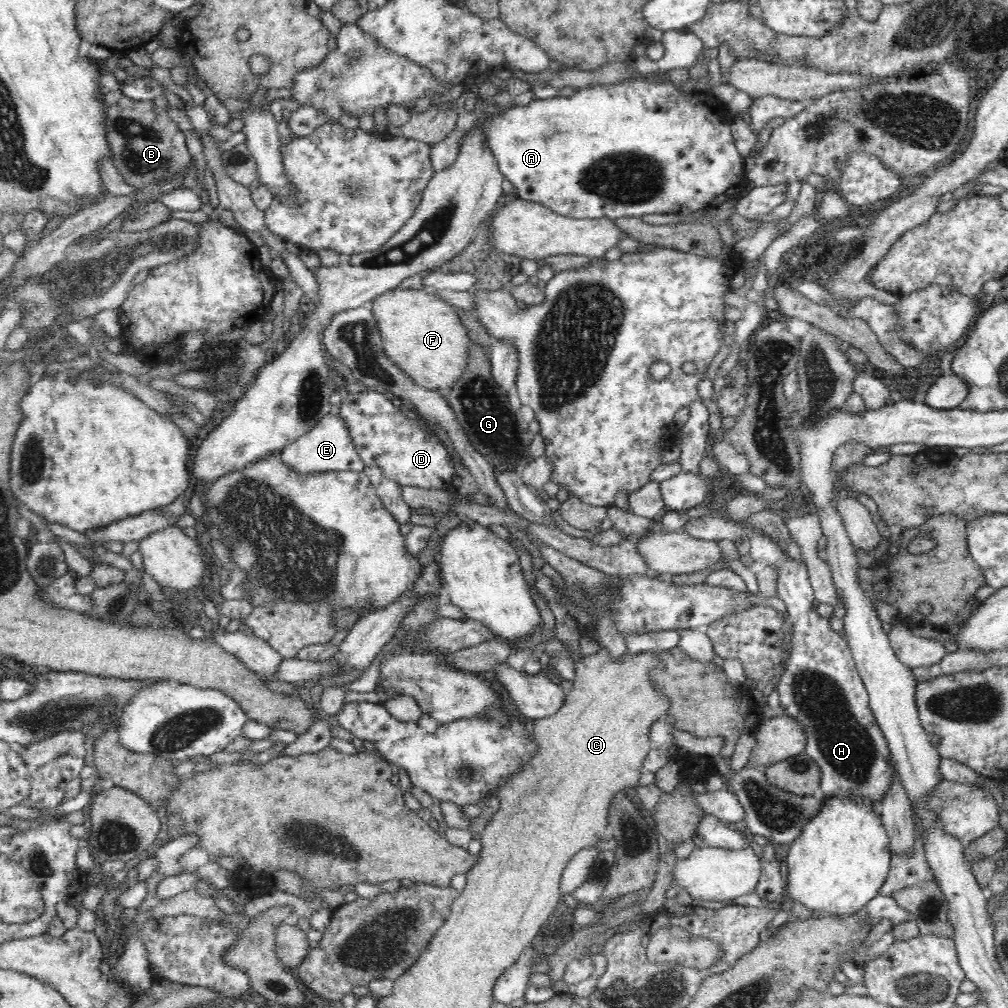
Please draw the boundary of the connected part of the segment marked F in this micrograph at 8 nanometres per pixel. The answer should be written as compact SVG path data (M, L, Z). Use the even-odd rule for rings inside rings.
M397 287L382 292L368 306L378 325L384 352L414 383L446 396L466 368L466 350L471 344L456 309L444 298L437 298L434 292L426 292L424 287Z

